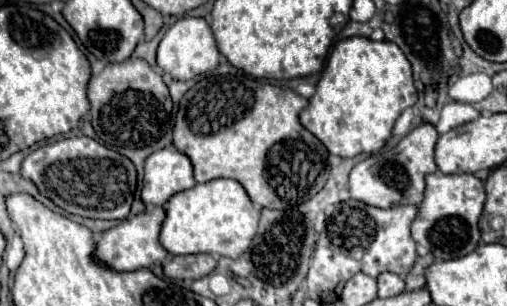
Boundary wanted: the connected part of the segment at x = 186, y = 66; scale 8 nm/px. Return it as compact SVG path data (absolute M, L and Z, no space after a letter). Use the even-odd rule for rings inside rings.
M181 18L177 20L163 36L157 48L157 64L163 68L163 72L171 74L175 80L191 80L199 74L205 74L209 70L215 70L219 64L219 50L215 46L213 32L205 18Z

